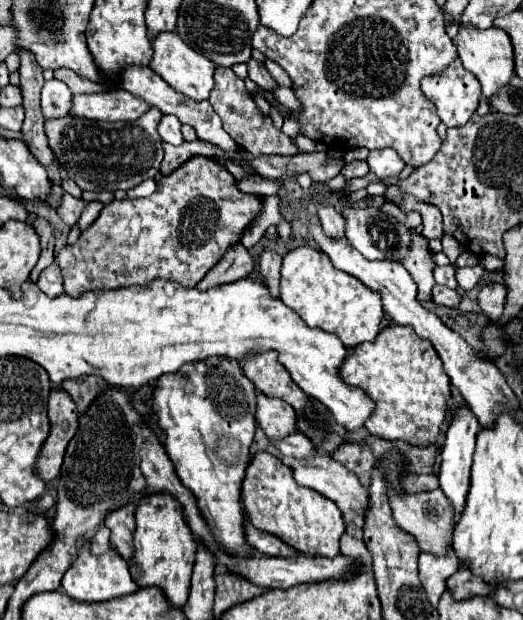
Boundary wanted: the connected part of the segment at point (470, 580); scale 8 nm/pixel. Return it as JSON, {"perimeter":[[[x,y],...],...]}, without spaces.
{"perimeter":[[[461,569],[447,579],[447,589],[451,589],[455,599],[467,599],[469,595],[487,595],[491,587],[481,577],[475,577],[469,569]]]}

